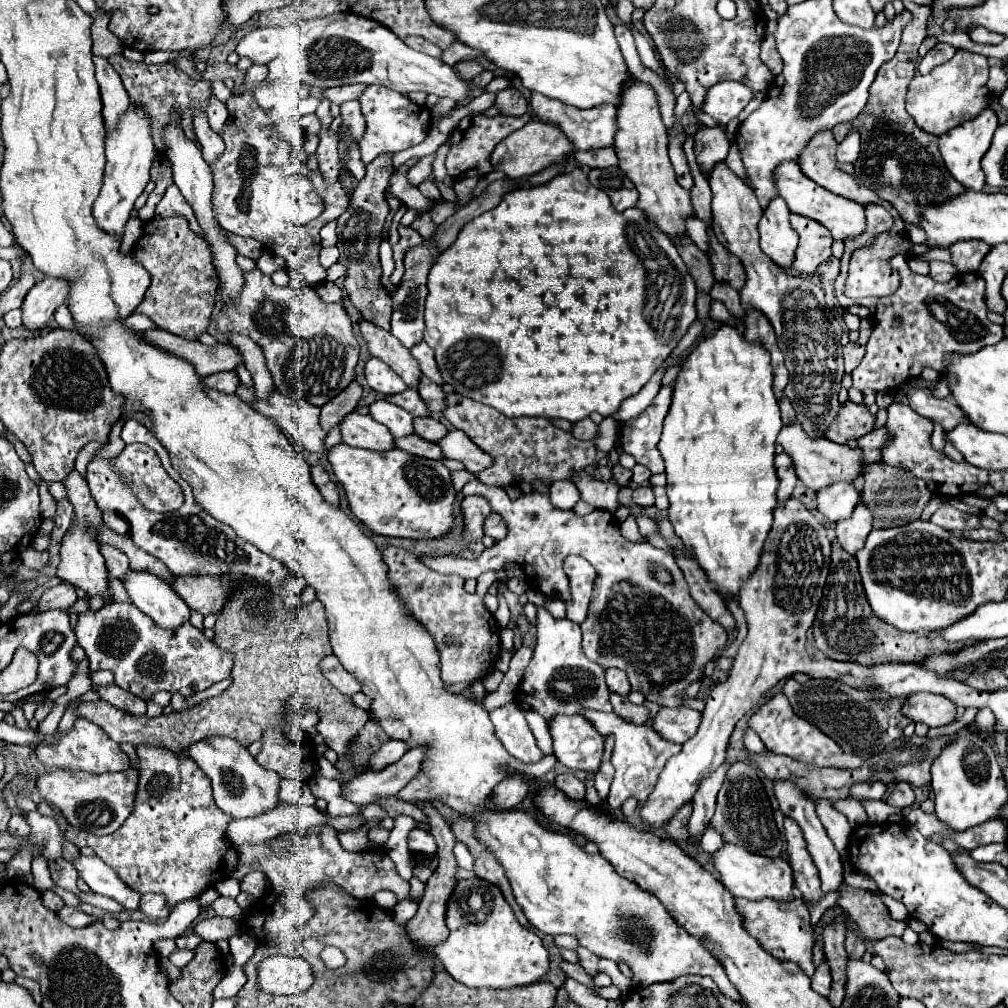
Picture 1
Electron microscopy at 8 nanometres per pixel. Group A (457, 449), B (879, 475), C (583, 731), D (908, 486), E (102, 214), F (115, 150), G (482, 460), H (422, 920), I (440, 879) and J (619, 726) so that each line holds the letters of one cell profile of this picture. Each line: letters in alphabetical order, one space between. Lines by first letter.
A G
B D
C
E F
H I
J

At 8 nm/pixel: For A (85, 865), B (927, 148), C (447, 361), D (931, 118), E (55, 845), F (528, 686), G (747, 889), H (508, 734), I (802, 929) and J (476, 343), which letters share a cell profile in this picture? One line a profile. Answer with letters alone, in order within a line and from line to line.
A
B
C J
D
E
F
G
H
I

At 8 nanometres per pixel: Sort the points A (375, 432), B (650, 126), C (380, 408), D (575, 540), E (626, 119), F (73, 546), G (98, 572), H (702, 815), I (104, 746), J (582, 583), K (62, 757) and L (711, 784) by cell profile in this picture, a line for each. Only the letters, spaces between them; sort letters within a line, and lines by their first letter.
A
B E
C
D
F G
H L
I K
J

